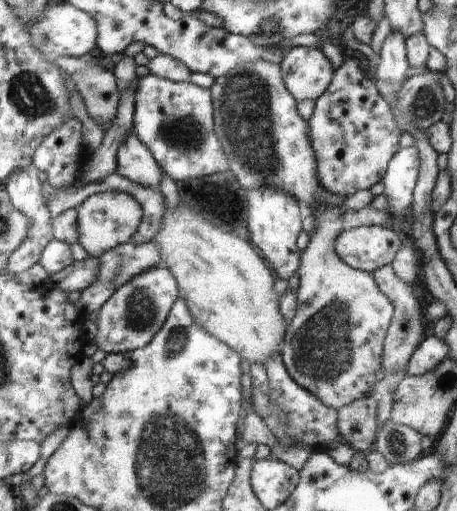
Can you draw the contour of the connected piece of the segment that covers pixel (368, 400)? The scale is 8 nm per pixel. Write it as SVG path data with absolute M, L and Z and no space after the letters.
M372 396L354 400L338 409L340 439L355 452L368 454L375 444L379 425L376 423L378 404Z

